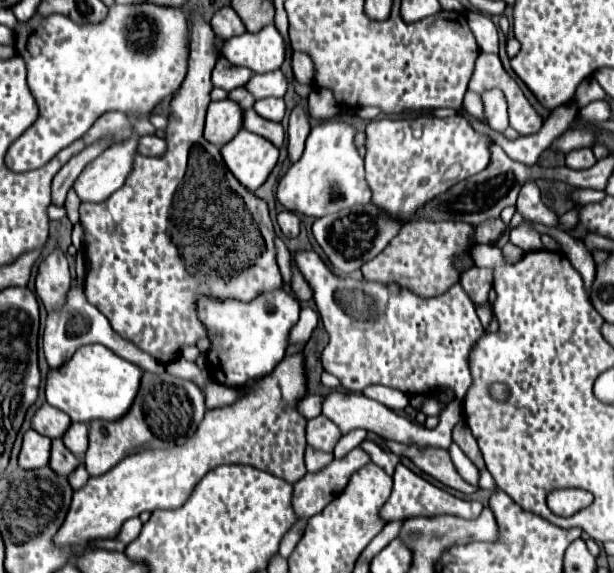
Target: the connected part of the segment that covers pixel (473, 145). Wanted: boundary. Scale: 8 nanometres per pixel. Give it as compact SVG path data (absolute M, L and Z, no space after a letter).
M459 114L449 118L419 116L411 120L371 120L365 128L365 136L365 180L373 192L371 200L401 218L413 216L425 200L485 170L493 144L489 136L477 132L469 120Z

